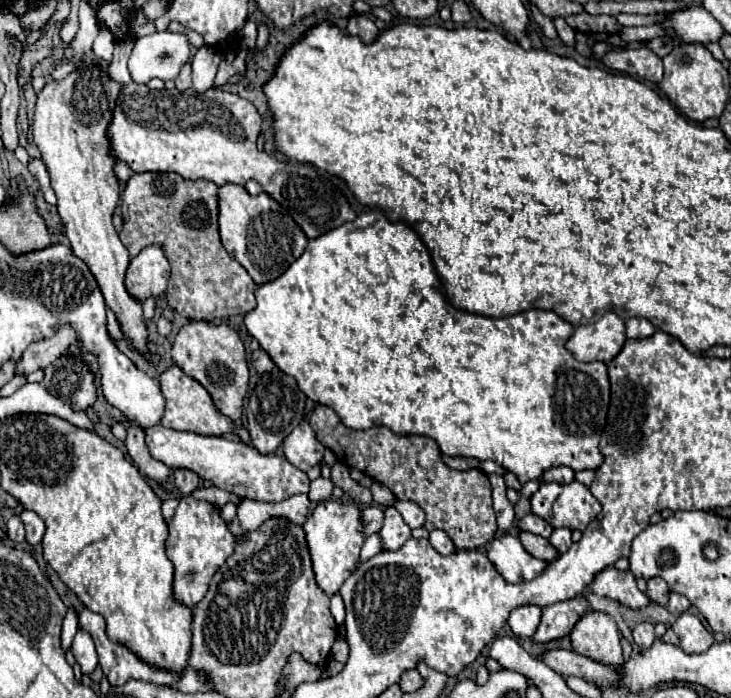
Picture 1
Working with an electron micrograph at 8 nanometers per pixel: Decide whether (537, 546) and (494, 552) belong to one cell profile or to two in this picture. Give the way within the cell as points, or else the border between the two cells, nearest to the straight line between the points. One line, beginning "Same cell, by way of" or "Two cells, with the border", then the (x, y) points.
Two cells, with the border (516, 534), (519, 541), (521, 541), (521, 545), (533, 557), (550, 562)

